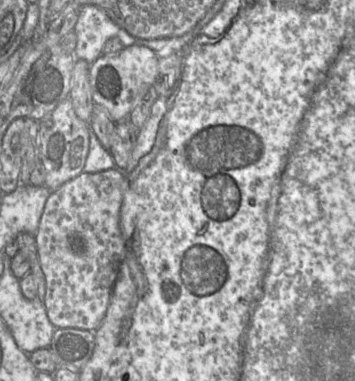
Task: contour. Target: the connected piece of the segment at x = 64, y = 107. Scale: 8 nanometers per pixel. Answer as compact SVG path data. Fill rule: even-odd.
M70 98L60 102L48 116L39 121L40 160L45 168L45 186L51 191L83 172L89 151L90 129L90 123L76 115Z

